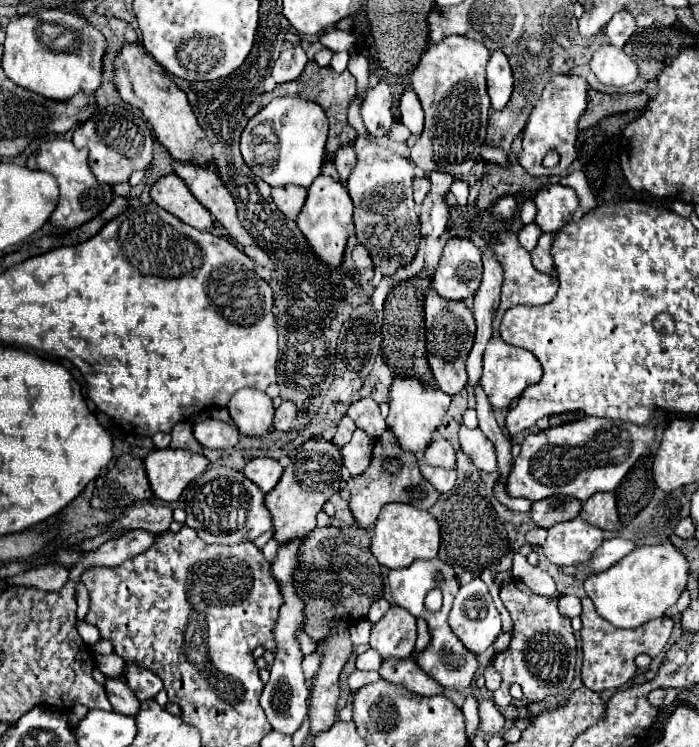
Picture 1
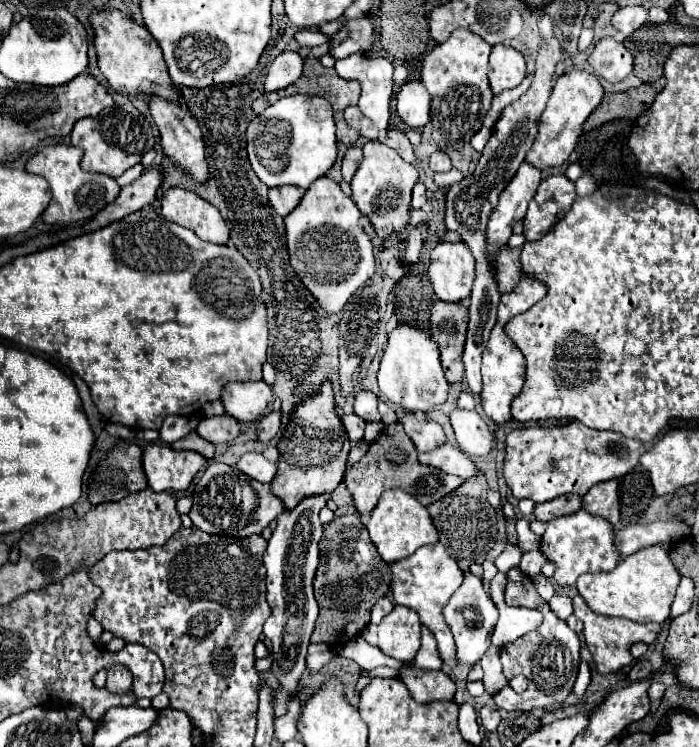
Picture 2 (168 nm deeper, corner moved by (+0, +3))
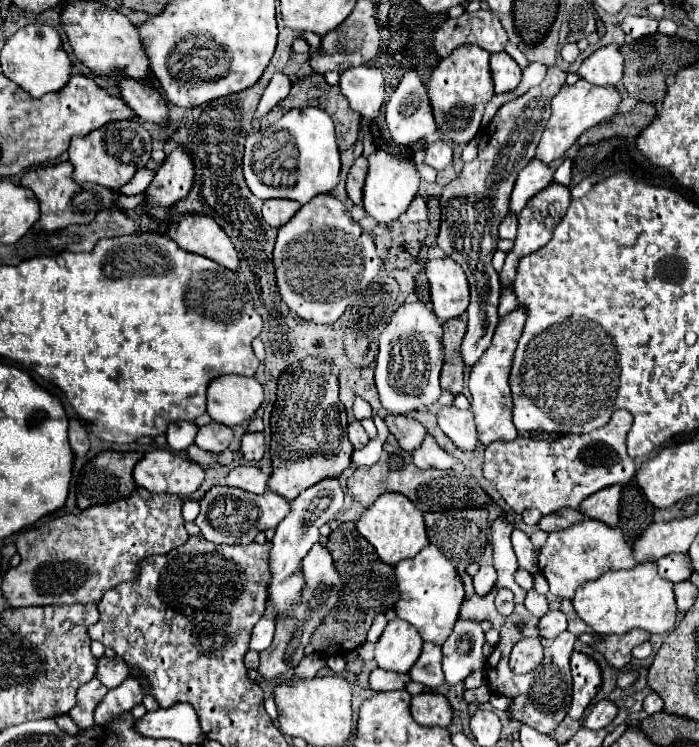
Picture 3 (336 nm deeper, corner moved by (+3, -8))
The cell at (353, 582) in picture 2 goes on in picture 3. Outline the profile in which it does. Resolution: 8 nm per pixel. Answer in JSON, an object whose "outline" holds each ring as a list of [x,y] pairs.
{"outline":[[[344,522],[332,530],[326,546],[332,554],[336,570],[340,572],[340,578],[344,580],[344,590],[336,608],[320,622],[312,634],[310,644],[314,646],[314,652],[322,656],[346,656],[366,642],[366,632],[374,616],[394,606],[400,594],[394,582],[394,568],[378,558],[376,550],[366,542],[364,536],[360,536],[352,522]]]}

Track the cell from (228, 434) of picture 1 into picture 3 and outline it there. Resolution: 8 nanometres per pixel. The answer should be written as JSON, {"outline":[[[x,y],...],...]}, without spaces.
{"outline":[[[212,422],[208,426],[202,426],[196,434],[196,446],[206,450],[206,452],[214,452],[214,454],[220,454],[224,452],[230,442],[232,442],[234,434],[232,434],[232,428],[224,426],[224,424],[218,424],[218,422]]]}

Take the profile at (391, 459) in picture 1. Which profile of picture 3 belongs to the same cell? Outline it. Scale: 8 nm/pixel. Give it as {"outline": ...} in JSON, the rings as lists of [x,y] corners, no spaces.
{"outline":[[[388,434],[384,442],[384,452],[380,460],[370,466],[370,468],[358,468],[350,478],[348,478],[348,494],[360,502],[364,508],[370,508],[370,504],[376,502],[378,496],[384,492],[398,492],[410,498],[418,510],[422,512],[440,512],[440,510],[450,510],[450,508],[472,508],[472,506],[484,506],[490,502],[490,498],[484,494],[476,478],[464,476],[460,472],[442,472],[442,470],[418,470],[412,462],[412,456],[400,448],[398,440]]]}

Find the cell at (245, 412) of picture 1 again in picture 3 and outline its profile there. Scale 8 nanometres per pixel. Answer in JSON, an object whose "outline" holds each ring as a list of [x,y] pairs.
{"outline":[[[220,376],[208,386],[208,414],[214,422],[226,426],[240,426],[250,422],[262,406],[264,394],[256,378]]]}

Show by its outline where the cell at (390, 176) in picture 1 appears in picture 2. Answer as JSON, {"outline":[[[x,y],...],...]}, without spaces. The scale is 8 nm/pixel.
{"outline":[[[367,141],[363,147],[363,163],[357,169],[351,189],[353,201],[357,203],[359,211],[367,215],[379,233],[401,231],[409,223],[409,203],[411,203],[411,189],[417,183],[417,167],[403,161],[391,147],[379,141]]]}

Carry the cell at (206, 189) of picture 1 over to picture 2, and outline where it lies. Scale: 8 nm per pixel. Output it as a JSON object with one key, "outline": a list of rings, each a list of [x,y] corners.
{"outline":[[[151,97],[149,99],[149,113],[153,115],[159,133],[161,133],[161,147],[165,151],[165,155],[169,155],[173,159],[173,163],[185,167],[185,171],[195,179],[195,181],[207,181],[209,171],[207,171],[207,163],[205,163],[205,143],[203,143],[203,135],[199,129],[197,119],[183,109],[179,103],[173,101],[165,101],[161,97]]]}

